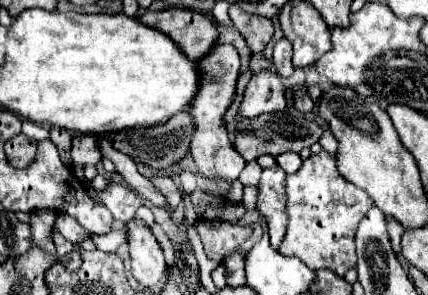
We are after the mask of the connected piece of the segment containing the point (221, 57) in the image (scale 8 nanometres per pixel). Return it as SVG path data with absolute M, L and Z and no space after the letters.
M218 42L208 52L208 56L202 56L196 60L196 68L200 72L200 86L198 86L198 96L190 104L190 116L194 118L194 136L190 142L190 152L196 160L200 174L210 176L210 178L234 180L244 170L246 162L232 148L222 118L236 94L236 80L240 74L240 56L234 46Z

